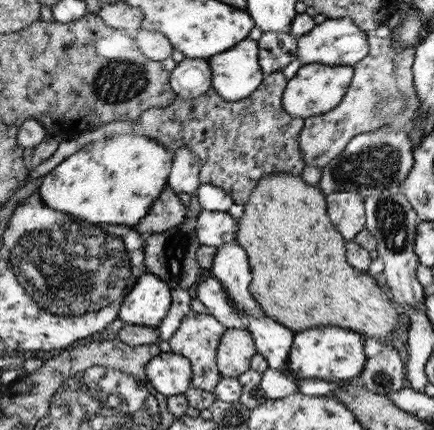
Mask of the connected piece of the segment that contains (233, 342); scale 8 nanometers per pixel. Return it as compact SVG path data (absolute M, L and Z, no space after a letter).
M227 328L216 352L221 375L237 378L247 372L256 353L255 339L245 328Z

